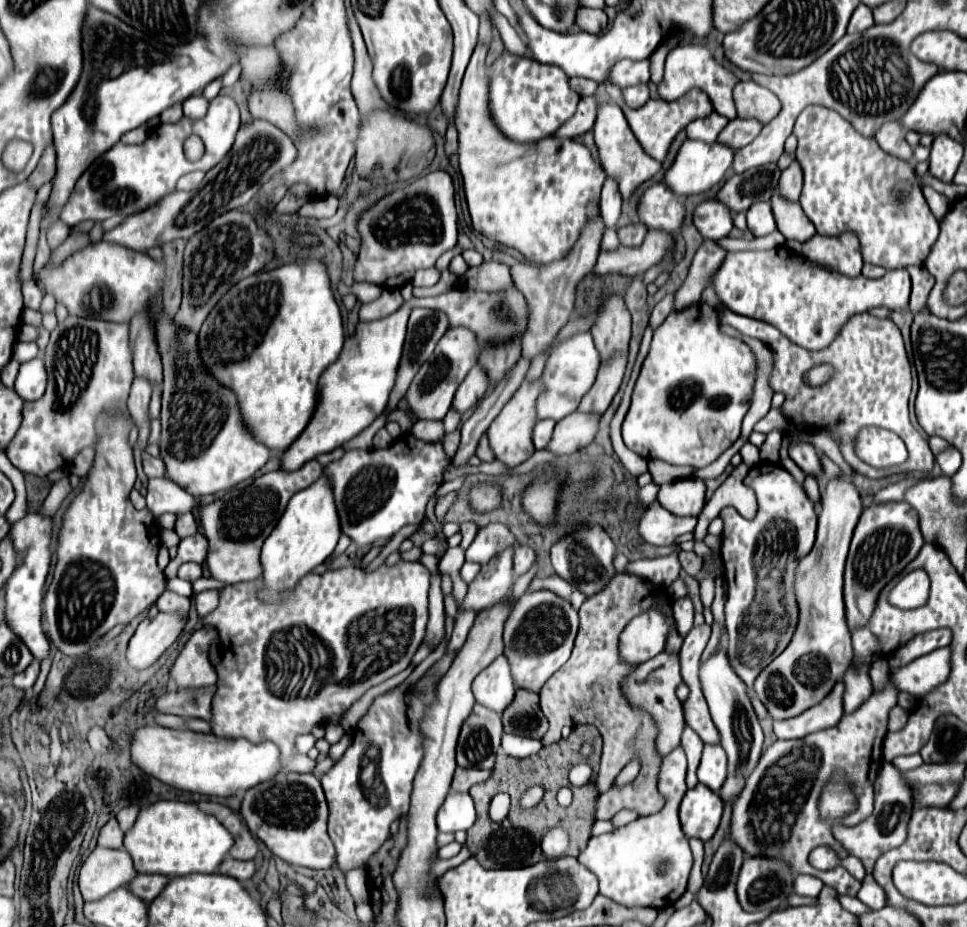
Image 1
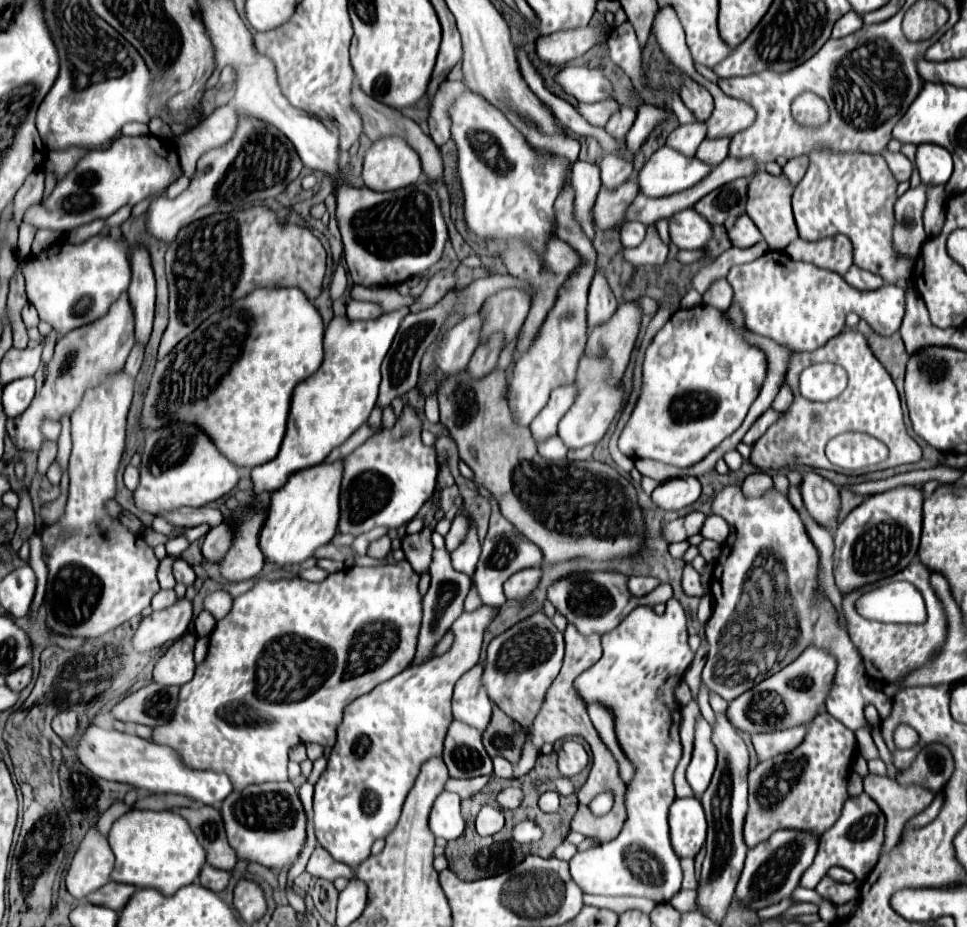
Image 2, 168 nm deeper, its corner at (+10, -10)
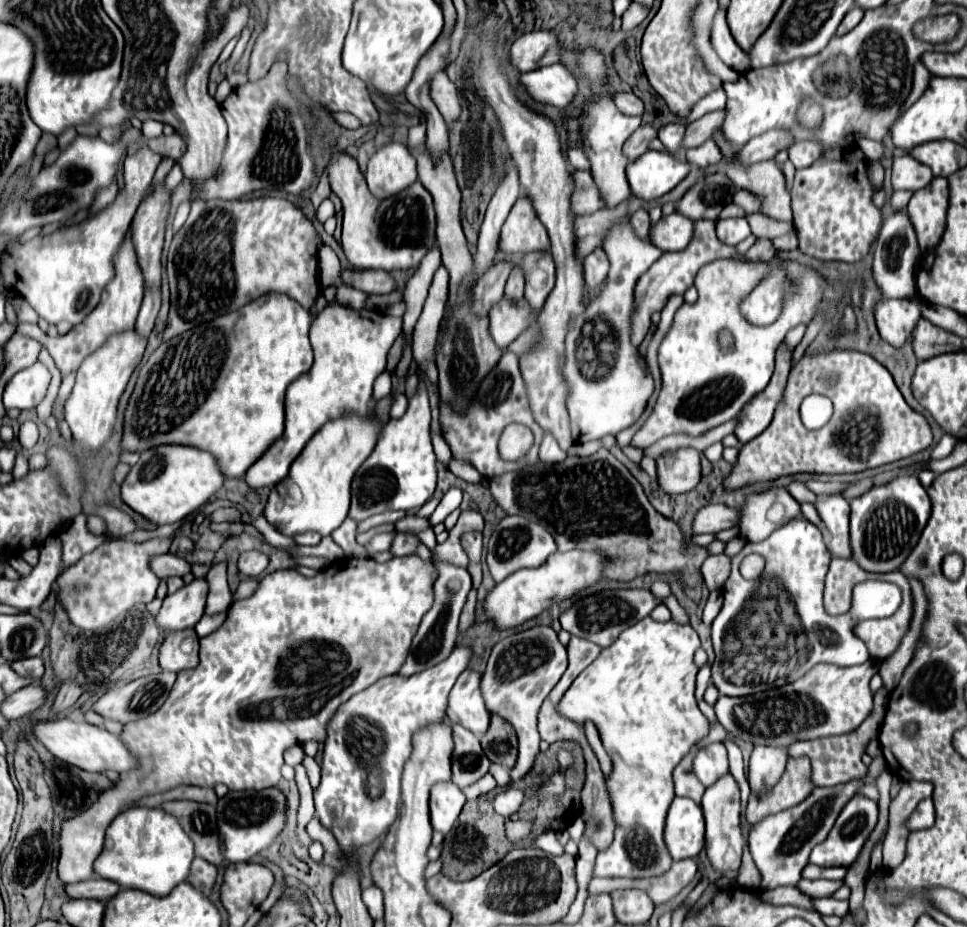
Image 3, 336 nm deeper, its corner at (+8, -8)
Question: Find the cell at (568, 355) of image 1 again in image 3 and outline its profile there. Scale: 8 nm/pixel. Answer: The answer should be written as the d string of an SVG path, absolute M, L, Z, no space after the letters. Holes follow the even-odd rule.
M544 431L544 439L542 439L542 443L540 443L540 459L542 459L542 461L548 461L548 465L550 465L550 463L560 463L560 461L564 461L564 457L566 457L566 453L558 447L556 439L552 437L552 433Z

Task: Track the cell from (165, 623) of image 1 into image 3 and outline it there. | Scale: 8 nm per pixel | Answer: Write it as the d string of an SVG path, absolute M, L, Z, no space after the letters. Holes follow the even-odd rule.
M194 579L172 595L166 595L160 613L156 615L156 627L164 631L180 631L194 627L204 615L208 583L206 579Z

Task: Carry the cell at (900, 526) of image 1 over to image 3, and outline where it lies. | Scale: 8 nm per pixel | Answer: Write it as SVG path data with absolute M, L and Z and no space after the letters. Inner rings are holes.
M898 477L886 485L872 487L868 493L856 497L852 503L850 513L850 547L852 547L852 559L864 569L864 571L896 571L902 567L910 551L916 547L920 533L930 517L930 499L926 489L920 485L918 477Z

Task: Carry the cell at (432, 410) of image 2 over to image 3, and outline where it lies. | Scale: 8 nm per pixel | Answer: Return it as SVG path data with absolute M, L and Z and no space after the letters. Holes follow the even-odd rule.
M440 265L440 269L434 275L428 299L424 303L424 311L414 327L414 361L426 369L430 382L436 387L438 370L434 360L434 349L440 331L440 321L444 317L444 307L448 301L448 289L450 277L446 267Z

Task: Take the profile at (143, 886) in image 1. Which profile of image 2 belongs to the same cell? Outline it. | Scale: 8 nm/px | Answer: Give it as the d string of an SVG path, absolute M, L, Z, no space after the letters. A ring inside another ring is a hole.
M110 881L110 883L106 883L106 887L100 887L98 891L94 891L94 895L90 895L88 901L94 905L102 905L102 907L120 911L134 891L136 891L136 887L132 887L132 885Z

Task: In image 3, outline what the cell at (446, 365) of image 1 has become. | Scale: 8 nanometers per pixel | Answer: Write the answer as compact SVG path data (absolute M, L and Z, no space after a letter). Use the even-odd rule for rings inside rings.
M496 263L488 275L484 275L478 285L474 287L474 297L472 297L472 307L470 313L474 317L486 317L494 303L502 299L506 279L512 271L510 263Z

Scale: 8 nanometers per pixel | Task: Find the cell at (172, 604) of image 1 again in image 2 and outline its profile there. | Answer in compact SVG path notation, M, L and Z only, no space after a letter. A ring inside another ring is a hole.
M160 589L154 597L152 597L152 609L164 609L164 607L170 607L176 599L176 593L174 589Z

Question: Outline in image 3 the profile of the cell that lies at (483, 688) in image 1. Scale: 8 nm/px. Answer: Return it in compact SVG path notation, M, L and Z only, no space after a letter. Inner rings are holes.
M466 669L450 691L448 719L460 723L476 735L484 735L490 723L490 713L480 695L480 673Z

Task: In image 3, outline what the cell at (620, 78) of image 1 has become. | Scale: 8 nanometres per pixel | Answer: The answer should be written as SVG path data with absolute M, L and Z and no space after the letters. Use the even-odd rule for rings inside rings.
M564 63L522 73L520 81L532 99L562 109L578 95L578 79Z

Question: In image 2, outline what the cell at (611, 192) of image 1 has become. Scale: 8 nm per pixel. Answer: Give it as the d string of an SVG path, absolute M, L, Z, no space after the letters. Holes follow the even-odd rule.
M602 155L600 169L602 169L602 185L612 189L612 187L628 181L634 165L630 159L622 159L616 155Z

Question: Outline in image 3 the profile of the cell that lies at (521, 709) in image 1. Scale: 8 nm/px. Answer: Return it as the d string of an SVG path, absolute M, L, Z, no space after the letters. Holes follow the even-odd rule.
M494 713L490 727L482 737L482 749L492 763L500 761L502 765L514 767L518 757L518 741L514 727Z

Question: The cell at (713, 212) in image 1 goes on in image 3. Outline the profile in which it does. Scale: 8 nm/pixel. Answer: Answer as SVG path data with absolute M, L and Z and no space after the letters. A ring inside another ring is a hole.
M680 211L662 217L652 229L652 243L664 251L682 251L694 237L694 221Z

